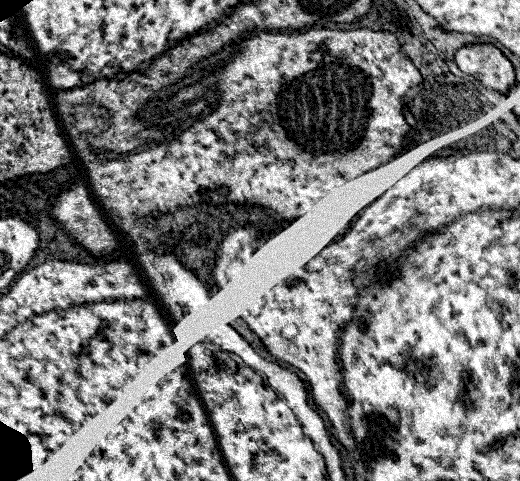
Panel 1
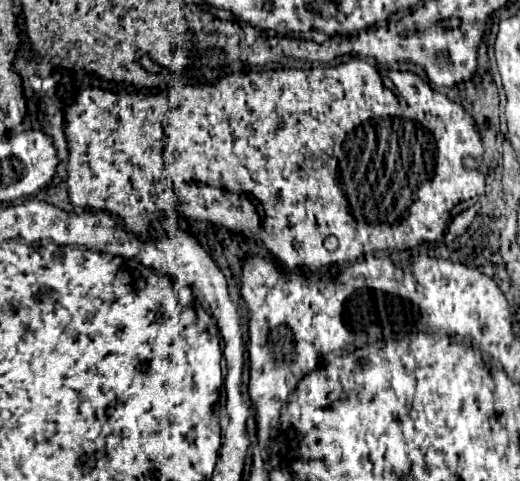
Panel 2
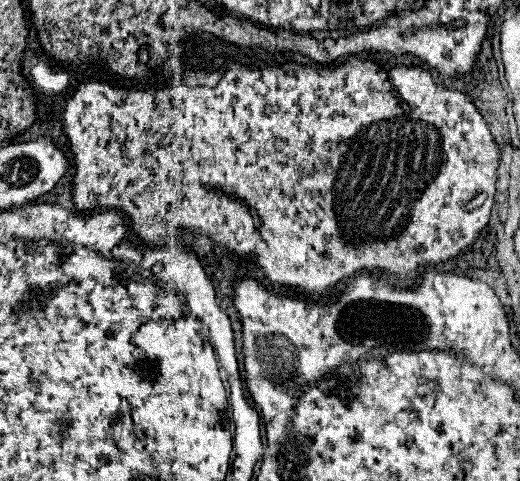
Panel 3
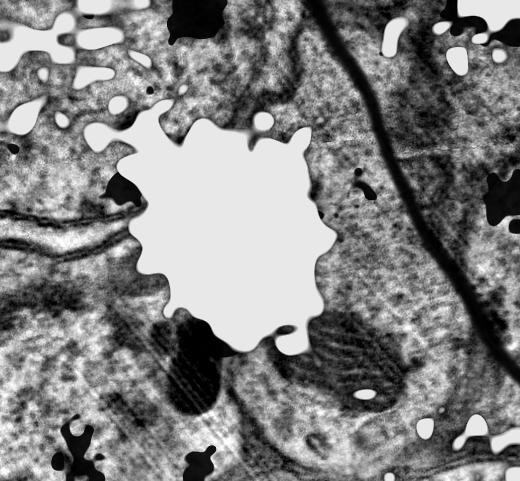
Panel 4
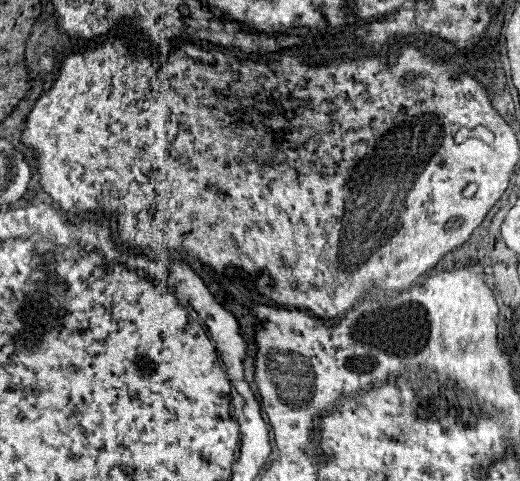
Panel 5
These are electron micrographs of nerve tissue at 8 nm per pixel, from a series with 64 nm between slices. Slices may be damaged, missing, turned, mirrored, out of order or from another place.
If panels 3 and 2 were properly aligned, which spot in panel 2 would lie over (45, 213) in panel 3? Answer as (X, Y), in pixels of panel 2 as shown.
(37, 215)

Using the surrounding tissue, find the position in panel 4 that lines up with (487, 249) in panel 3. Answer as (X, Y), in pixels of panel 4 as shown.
(275, 462)

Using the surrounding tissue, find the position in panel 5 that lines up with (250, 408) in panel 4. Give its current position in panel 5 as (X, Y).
(429, 259)

